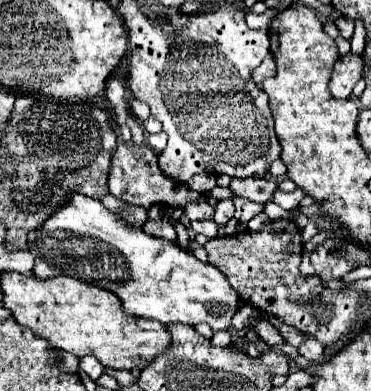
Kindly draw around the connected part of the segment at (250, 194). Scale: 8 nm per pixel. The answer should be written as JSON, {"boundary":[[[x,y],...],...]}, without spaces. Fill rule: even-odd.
{"boundary":[[[246,177],[246,179],[232,179],[230,189],[232,189],[236,195],[246,197],[246,199],[250,199],[250,201],[266,203],[266,201],[272,201],[274,193],[278,191],[278,185],[276,185],[276,181],[270,181],[270,179]]]}

